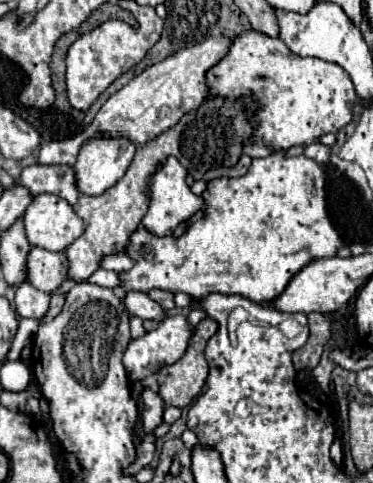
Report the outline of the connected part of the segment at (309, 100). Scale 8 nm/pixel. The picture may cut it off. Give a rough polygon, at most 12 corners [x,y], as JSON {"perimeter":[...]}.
{"perimeter":[[254,30],[206,74],[256,94],[250,144],[308,146],[352,120],[338,64]]}

